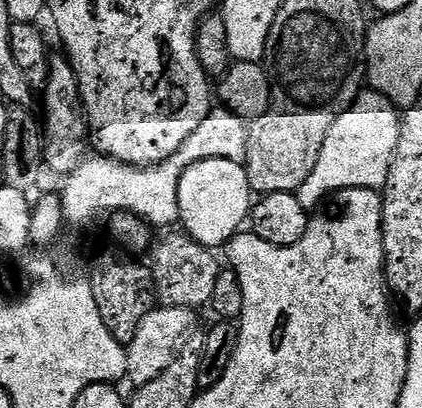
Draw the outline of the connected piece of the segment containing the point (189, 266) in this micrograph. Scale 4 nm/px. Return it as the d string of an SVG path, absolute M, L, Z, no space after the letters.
M185 233L169 235L157 248L154 246L151 283L160 302L167 307L202 309L219 295L217 282L221 279L221 263L214 252Z

